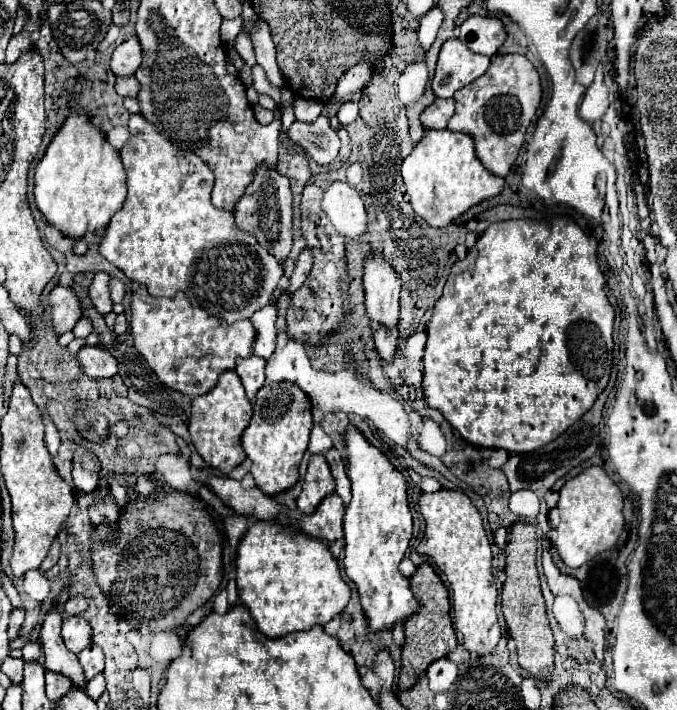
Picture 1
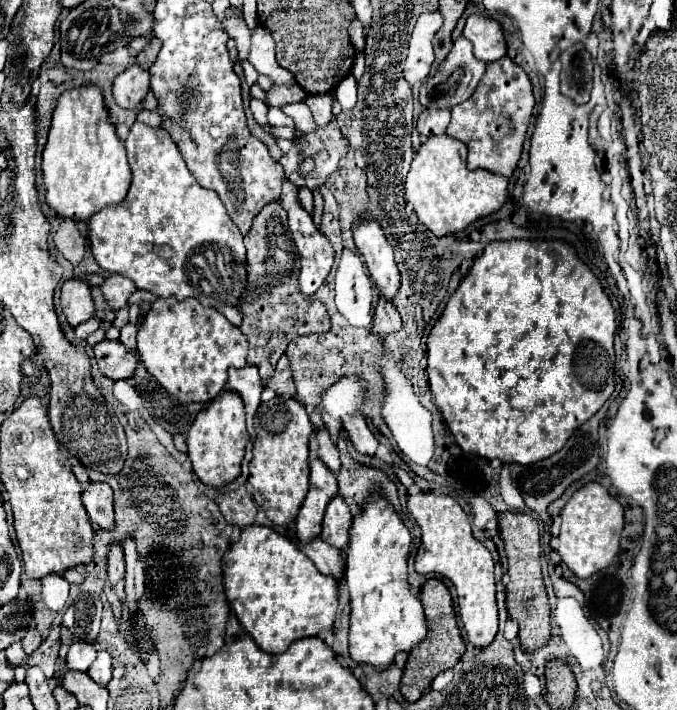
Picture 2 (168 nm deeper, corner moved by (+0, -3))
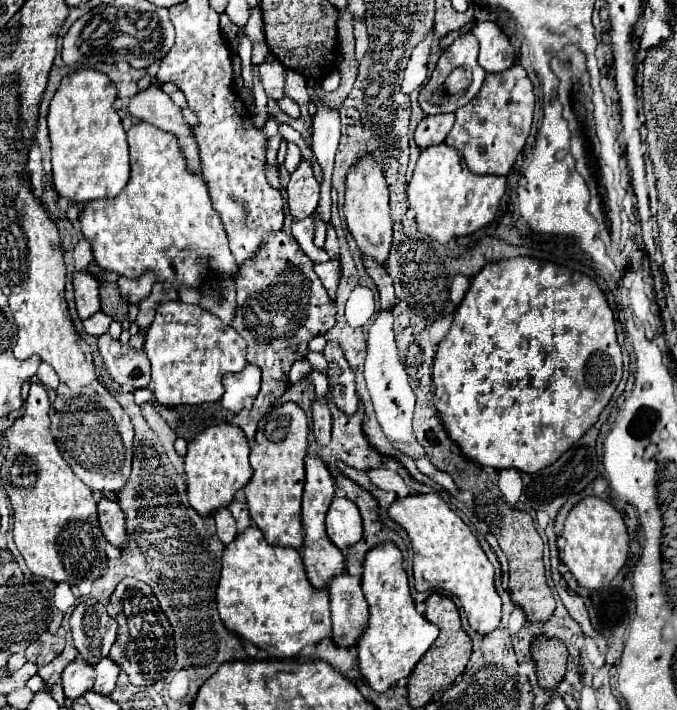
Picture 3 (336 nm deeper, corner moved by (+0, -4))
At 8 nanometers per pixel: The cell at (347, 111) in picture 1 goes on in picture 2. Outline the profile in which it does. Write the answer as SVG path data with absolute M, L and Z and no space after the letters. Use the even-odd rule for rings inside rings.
M348 74L336 88L338 102L342 104L342 110L350 110L356 104L356 80L352 74Z

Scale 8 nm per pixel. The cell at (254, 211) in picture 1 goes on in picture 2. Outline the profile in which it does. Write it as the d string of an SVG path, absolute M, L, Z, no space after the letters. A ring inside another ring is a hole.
M280 202L264 206L264 210L254 218L252 230L244 236L244 246L248 252L246 266L250 278L250 302L246 302L246 306L238 306L244 316L238 328L250 344L248 364L258 366L262 384L268 386L276 372L276 362L286 352L288 344L298 336L330 330L330 316L320 300L304 296L298 288L302 268L300 254L288 228L288 214Z

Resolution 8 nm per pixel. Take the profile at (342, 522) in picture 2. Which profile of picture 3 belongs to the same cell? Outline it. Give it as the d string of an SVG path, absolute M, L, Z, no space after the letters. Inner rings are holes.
M336 497L326 515L326 531L340 551L350 549L358 543L358 539L362 539L362 519L358 507L354 507L350 499Z

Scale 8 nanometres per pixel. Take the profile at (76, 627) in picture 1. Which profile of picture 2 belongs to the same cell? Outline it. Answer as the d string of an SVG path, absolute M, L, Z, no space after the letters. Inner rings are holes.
M76 640L68 650L66 662L68 662L68 668L74 670L74 672L88 672L92 662L94 662L94 658L96 658L94 646L88 644L88 642Z

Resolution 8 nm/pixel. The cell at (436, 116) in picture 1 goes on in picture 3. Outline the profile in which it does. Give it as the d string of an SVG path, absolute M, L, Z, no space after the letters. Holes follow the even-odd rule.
M444 113L444 115L426 115L418 127L416 127L416 145L420 149L428 147L428 145L436 145L442 143L446 139L446 135L450 133L454 125L454 115L452 113Z

